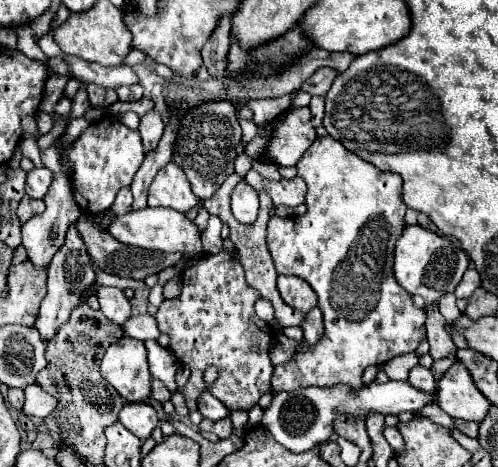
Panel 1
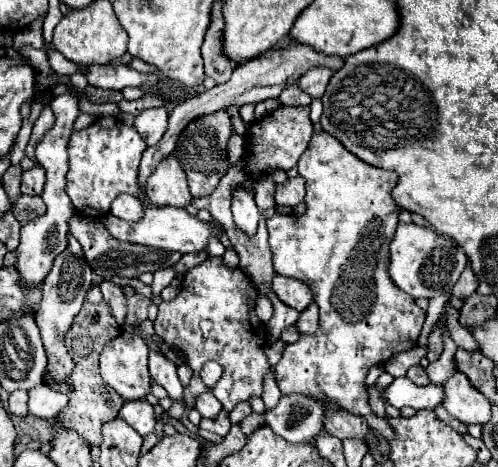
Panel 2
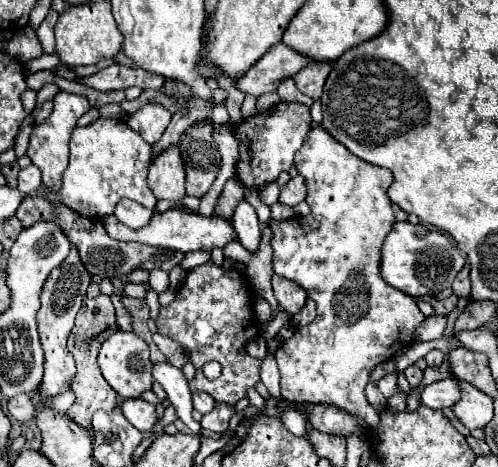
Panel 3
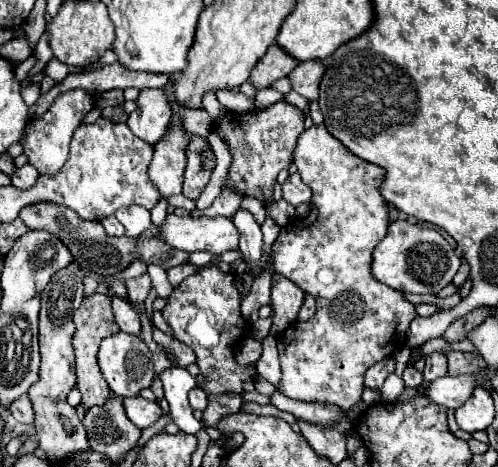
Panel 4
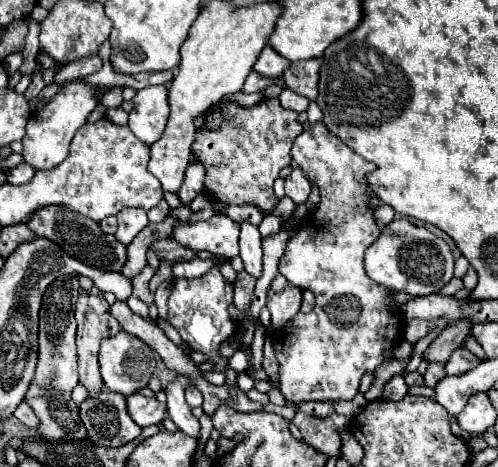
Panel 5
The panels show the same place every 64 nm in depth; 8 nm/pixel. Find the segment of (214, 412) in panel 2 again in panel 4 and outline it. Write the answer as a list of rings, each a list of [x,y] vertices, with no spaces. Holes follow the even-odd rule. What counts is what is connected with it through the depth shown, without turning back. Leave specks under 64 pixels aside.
[[[194,388],[194,390],[188,392],[188,402],[194,410],[204,410],[206,404],[208,404],[208,396],[202,388]]]

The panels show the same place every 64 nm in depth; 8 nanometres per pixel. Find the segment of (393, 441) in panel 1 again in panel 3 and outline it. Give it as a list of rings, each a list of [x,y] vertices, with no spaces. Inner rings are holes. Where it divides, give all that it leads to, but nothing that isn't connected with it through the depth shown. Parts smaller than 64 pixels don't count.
[[[314,126],[306,134],[304,144],[296,152],[294,166],[306,180],[306,202],[310,206],[310,214],[294,216],[284,222],[268,222],[274,232],[274,272],[302,286],[306,294],[316,300],[318,316],[306,328],[298,328],[294,336],[282,342],[276,352],[282,374],[282,396],[290,402],[338,406],[352,416],[364,418],[366,424],[374,428],[378,424],[378,412],[364,396],[364,388],[370,382],[370,372],[376,364],[394,358],[394,354],[410,346],[414,328],[424,320],[414,298],[380,280],[380,244],[396,222],[392,204],[386,196],[386,190],[392,184],[392,172],[360,160],[338,140],[334,140],[322,126]]]

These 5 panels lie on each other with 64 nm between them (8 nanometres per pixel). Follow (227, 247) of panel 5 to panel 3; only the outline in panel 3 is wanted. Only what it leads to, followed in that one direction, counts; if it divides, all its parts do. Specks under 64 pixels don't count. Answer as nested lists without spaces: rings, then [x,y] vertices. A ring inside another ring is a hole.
[[[172,208],[166,210],[164,214],[154,214],[150,224],[130,232],[124,224],[120,224],[114,214],[101,219],[106,232],[114,240],[124,240],[124,242],[142,242],[142,244],[152,244],[152,246],[162,246],[162,248],[172,248],[180,252],[194,252],[194,250],[212,250],[212,248],[224,248],[228,242],[236,240],[236,232],[230,220],[218,218],[218,216],[200,216],[198,212],[186,212],[184,208]]]

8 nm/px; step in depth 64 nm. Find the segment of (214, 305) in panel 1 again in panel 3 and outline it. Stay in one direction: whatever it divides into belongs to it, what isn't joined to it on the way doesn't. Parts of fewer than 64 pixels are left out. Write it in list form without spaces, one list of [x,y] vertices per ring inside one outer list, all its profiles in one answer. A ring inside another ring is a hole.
[[[210,260],[190,270],[182,286],[176,290],[174,302],[160,308],[160,316],[156,320],[158,332],[180,342],[190,352],[190,360],[198,370],[190,382],[192,392],[202,390],[218,402],[236,404],[246,396],[248,388],[254,388],[258,384],[262,360],[250,358],[244,352],[244,344],[248,344],[260,332],[260,326],[256,330],[256,318],[252,308],[248,308],[246,294],[246,280],[238,270],[218,268]],[[210,360],[216,360],[222,366],[222,374],[216,380],[208,380],[202,374],[202,366]]]

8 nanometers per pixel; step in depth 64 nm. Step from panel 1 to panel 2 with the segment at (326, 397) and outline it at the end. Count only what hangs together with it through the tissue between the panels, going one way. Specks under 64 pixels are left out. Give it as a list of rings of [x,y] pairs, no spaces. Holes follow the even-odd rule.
[[[396,378],[392,386],[382,390],[382,396],[386,402],[390,402],[396,408],[412,406],[416,410],[428,408],[434,410],[440,406],[446,398],[444,384],[426,384],[426,386],[416,386],[408,378]],[[282,396],[278,406],[270,410],[268,426],[292,444],[312,442],[324,432],[322,416],[326,402],[310,400],[306,396]]]

